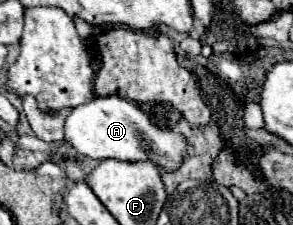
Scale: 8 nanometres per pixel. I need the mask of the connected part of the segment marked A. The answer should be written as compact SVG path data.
M120 96L94 98L92 102L74 108L66 118L64 132L66 142L70 142L82 156L90 156L94 160L116 158L122 162L152 160L160 168L160 172L178 170L190 150L184 134L170 128L158 128L138 106Z

